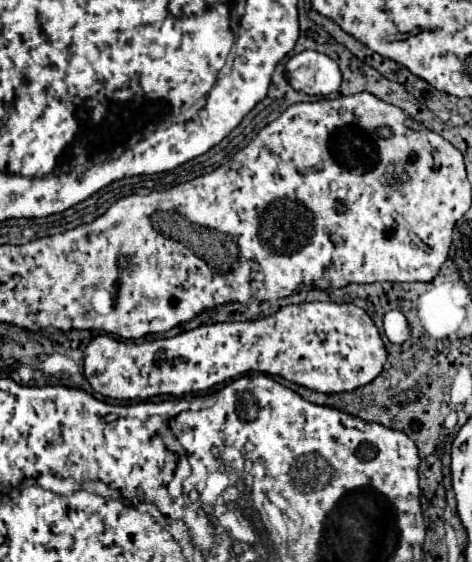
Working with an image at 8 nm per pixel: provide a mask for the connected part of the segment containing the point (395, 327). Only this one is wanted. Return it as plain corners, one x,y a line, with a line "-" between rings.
389,311
383,317
383,331
391,343
402,344
410,335
407,319
401,311

